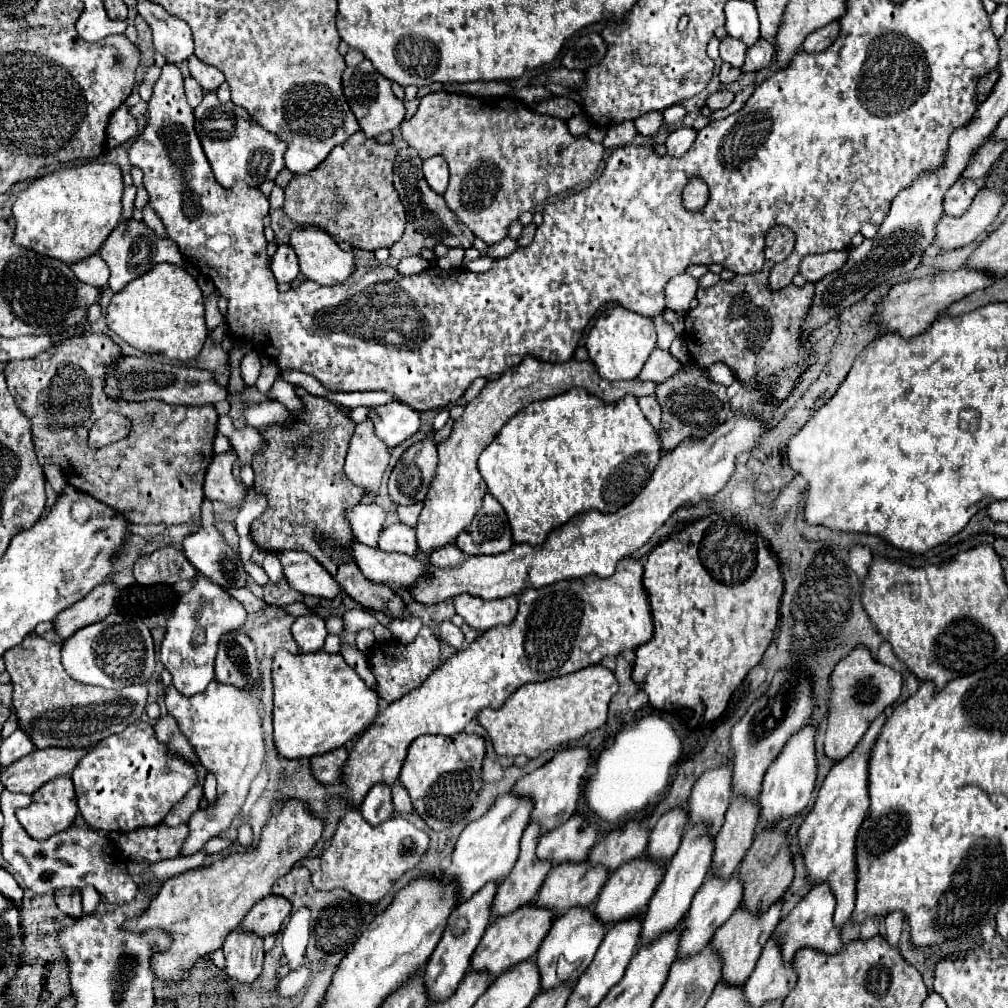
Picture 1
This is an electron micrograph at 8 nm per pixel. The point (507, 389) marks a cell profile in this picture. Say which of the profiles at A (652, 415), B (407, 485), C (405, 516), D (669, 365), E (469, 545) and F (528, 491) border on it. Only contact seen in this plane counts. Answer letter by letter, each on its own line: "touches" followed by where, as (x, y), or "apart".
A: touches (646, 395)
B: touches (434, 473)
C: touches (418, 515)
D: touches (647, 380)
E: touches (472, 519)
F: touches (536, 401)

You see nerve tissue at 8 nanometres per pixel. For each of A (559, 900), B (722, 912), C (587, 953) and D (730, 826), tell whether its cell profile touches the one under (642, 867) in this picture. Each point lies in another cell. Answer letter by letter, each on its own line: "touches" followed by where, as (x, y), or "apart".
A: touches (600, 891)
B: apart
C: touches (597, 918)
D: apart

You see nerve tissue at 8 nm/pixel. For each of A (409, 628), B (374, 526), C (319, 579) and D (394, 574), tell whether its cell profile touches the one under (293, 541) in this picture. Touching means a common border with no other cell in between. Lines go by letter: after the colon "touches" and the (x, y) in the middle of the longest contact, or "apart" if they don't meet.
A: touches (400, 617)
B: touches (347, 522)
C: touches (317, 561)
D: touches (361, 572)

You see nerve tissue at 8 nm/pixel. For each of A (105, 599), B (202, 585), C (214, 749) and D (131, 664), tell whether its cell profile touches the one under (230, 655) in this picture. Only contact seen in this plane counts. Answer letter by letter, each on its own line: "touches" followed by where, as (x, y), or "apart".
A: apart
B: touches (217, 648)
C: touches (234, 685)
D: apart

